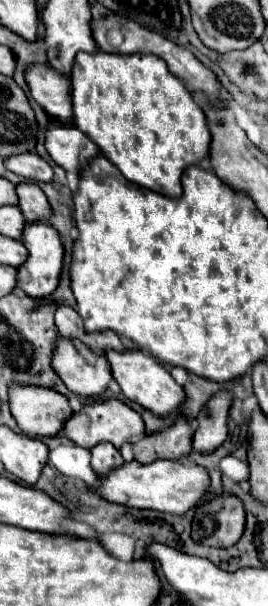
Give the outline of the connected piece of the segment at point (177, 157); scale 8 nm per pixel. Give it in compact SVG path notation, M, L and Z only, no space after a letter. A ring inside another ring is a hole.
M99 50L93 52L93 54L79 52L75 56L75 64L73 64L73 70L71 70L71 84L73 84L73 124L77 128L81 128L81 132L85 132L99 146L101 154L105 158L109 158L129 182L133 182L133 184L137 184L141 188L147 188L147 190L155 190L155 192L159 192L163 196L171 196L171 198L181 196L181 174L185 170L185 164L197 164L201 158L209 156L211 134L209 134L203 110L193 100L193 96L185 88L185 84L165 68L165 62L159 60L157 56L109 56L109 52L99 52Z

